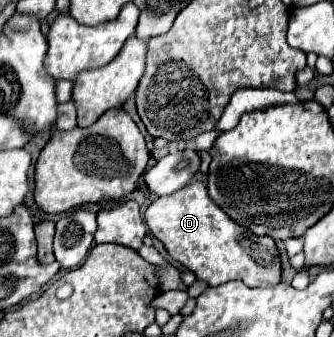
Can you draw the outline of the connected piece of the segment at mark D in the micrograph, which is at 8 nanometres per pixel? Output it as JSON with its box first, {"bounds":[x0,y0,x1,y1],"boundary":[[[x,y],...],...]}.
{"bounds":[146,181,282,287],"boundary":[[[192,181],[184,189],[152,201],[146,209],[146,225],[150,233],[162,241],[168,255],[190,269],[198,281],[208,283],[208,287],[234,279],[248,287],[270,287],[280,283],[282,263],[274,239],[268,235],[258,237],[228,219],[228,215],[212,203],[202,181]]]}

